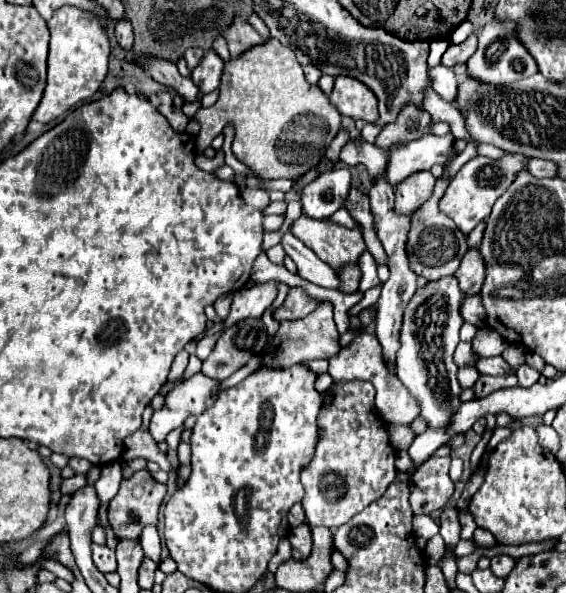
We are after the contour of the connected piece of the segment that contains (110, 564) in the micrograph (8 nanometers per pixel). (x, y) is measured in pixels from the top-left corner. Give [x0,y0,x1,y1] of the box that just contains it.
[92,543,116,573]

